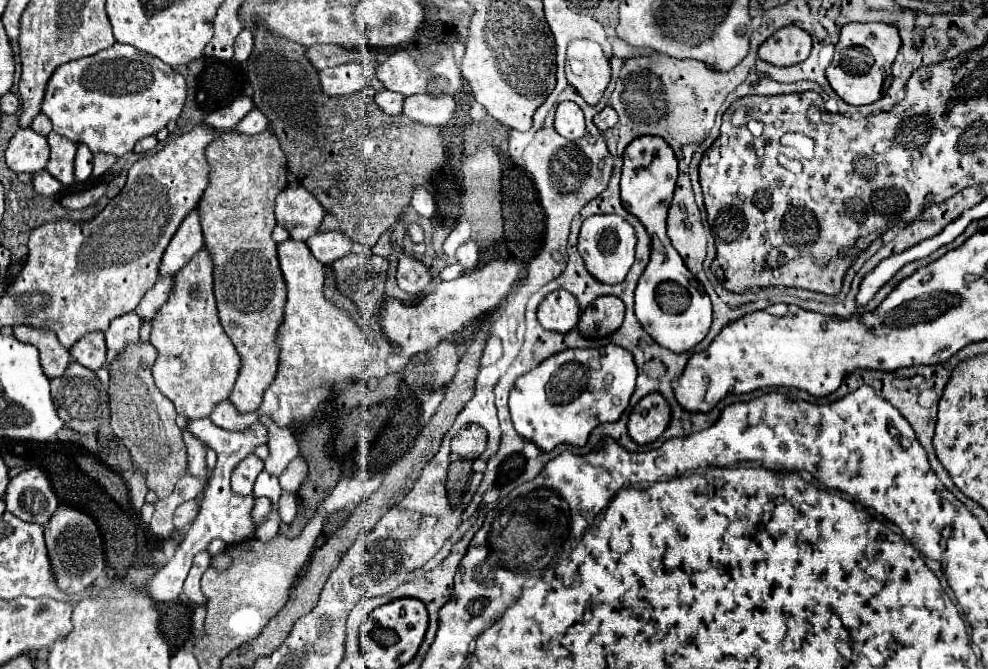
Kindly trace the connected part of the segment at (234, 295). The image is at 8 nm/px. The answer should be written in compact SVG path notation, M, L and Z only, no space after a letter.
M225 131L207 145L205 159L211 173L197 213L201 217L205 249L213 259L219 319L241 355L241 371L229 401L239 415L245 415L261 405L263 391L277 373L279 351L275 331L283 319L285 281L271 231L277 225L273 213L275 197L287 187L287 159L271 131L259 135Z

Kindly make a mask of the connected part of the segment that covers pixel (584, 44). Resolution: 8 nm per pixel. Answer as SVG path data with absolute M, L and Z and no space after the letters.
M585 39L571 41L567 49L565 75L577 93L589 105L595 105L611 81L611 65L599 43Z

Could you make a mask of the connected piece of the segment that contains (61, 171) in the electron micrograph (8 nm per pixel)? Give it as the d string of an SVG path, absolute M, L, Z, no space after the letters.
M51 131L47 135L49 139L49 147L51 147L51 159L47 163L47 171L61 181L63 185L73 185L75 183L75 173L73 173L73 161L75 161L75 151L77 151L77 143L69 141L67 137Z

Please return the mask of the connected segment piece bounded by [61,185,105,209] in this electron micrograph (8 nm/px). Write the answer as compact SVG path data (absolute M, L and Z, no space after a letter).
M97 185L97 187L91 187L87 191L81 191L75 195L65 195L61 199L61 205L67 209L85 209L85 207L97 203L97 199L103 197L103 193L105 193L105 185Z

